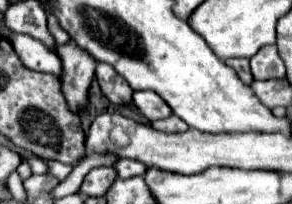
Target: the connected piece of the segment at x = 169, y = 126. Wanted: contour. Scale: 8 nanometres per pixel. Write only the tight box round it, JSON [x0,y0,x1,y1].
[153,116,189,132]

